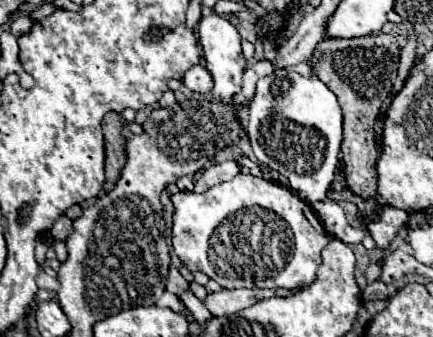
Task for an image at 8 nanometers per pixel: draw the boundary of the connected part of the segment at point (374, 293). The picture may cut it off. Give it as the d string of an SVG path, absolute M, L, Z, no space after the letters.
M381 280L367 284L367 288L363 290L363 300L387 300L387 296L389 296L389 288Z

